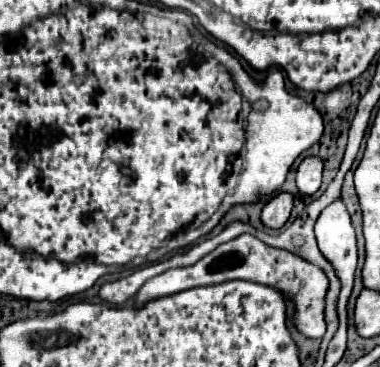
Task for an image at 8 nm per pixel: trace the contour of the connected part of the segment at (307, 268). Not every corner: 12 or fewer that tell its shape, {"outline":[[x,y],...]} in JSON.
{"outline":[[247,233],[195,265],[167,269],[135,305],[249,279],[293,295],[297,329],[325,335],[329,279]]}

